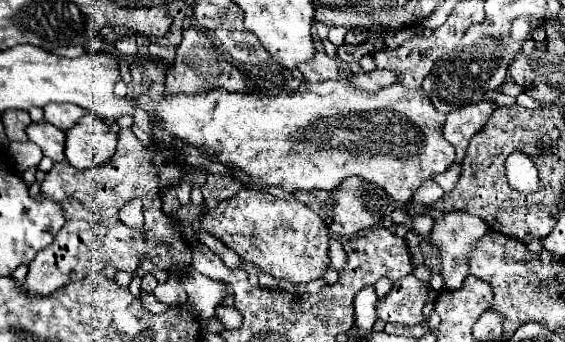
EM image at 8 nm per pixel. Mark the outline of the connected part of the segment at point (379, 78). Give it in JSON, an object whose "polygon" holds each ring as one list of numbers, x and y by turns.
{"polygon":[[386,69,382,71,372,71,372,73,364,73,364,75,352,75,348,77,348,81,364,91,376,91,376,89,384,89,388,85,398,83,398,77,394,77,394,73,386,73]]}

